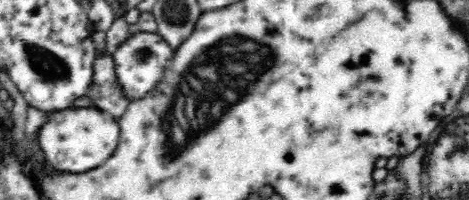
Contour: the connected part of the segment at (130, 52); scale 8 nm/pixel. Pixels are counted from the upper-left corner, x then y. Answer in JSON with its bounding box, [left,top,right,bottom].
[112,31,174,98]

